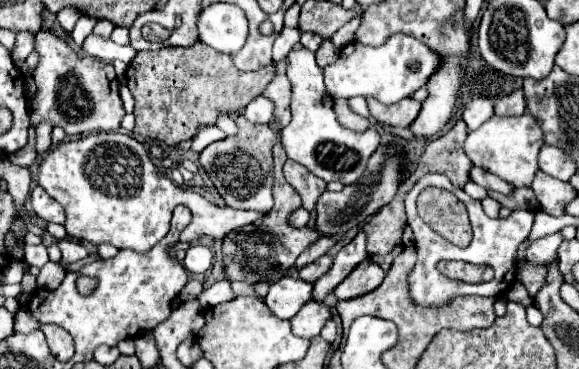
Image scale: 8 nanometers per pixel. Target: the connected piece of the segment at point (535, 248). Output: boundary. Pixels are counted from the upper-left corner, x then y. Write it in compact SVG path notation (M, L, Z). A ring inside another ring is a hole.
M560 232L542 236L542 238L534 240L534 242L526 248L524 258L526 258L530 264L548 266L548 264L554 262L554 258L558 256L558 246L560 246L560 244L562 244L562 234L560 234Z

